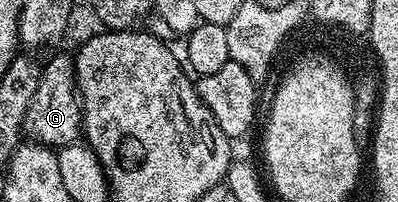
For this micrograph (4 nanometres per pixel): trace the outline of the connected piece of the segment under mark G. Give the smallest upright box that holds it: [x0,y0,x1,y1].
[23,54,84,148]

